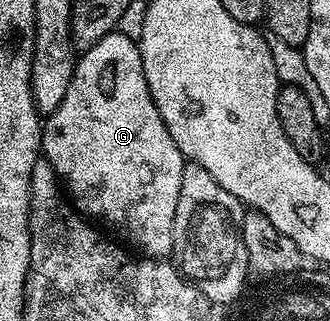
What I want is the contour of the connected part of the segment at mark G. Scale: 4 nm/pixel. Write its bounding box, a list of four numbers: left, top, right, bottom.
[40,32,186,260]

